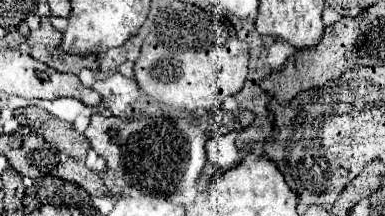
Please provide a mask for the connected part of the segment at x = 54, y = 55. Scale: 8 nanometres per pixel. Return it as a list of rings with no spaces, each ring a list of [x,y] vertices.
[[[47,17],[41,19],[41,27],[31,31],[27,37],[27,45],[31,47],[31,57],[37,61],[61,71],[79,75],[81,69],[99,69],[99,61],[95,55],[69,55],[59,47],[59,31],[49,23]]]

